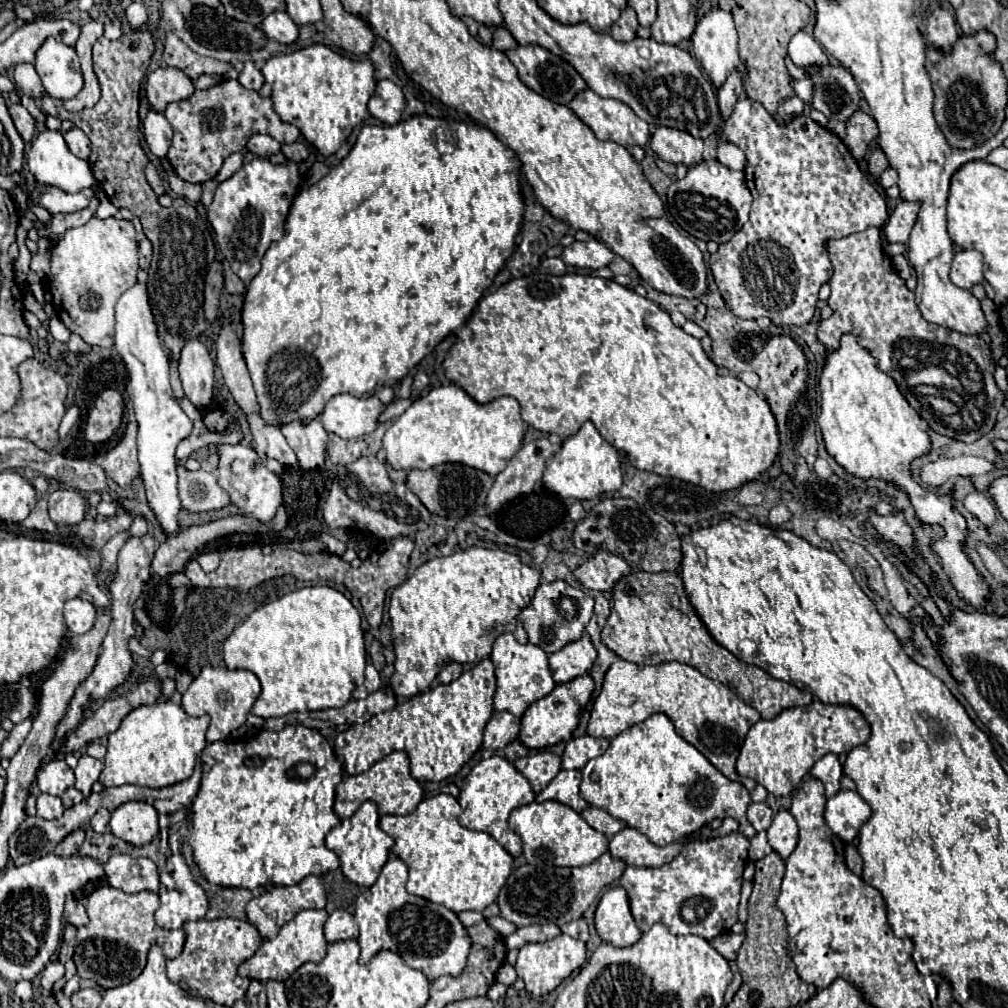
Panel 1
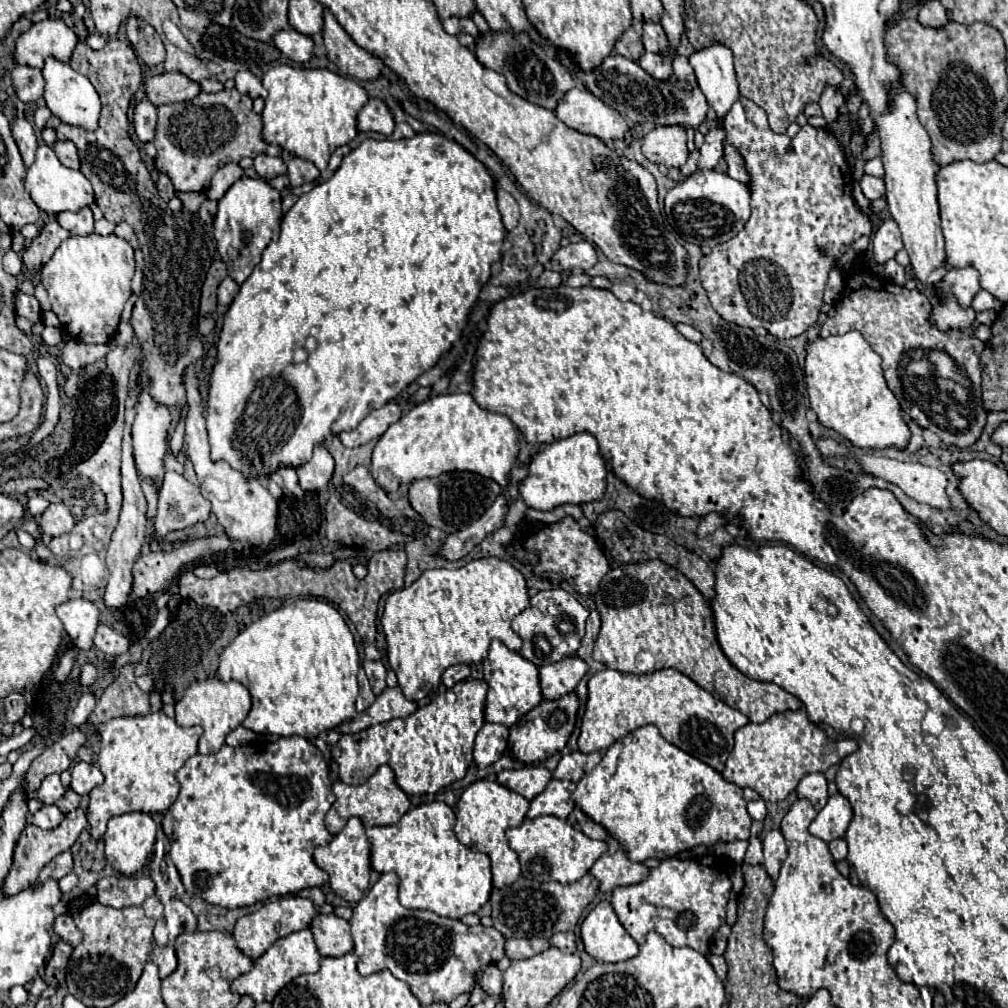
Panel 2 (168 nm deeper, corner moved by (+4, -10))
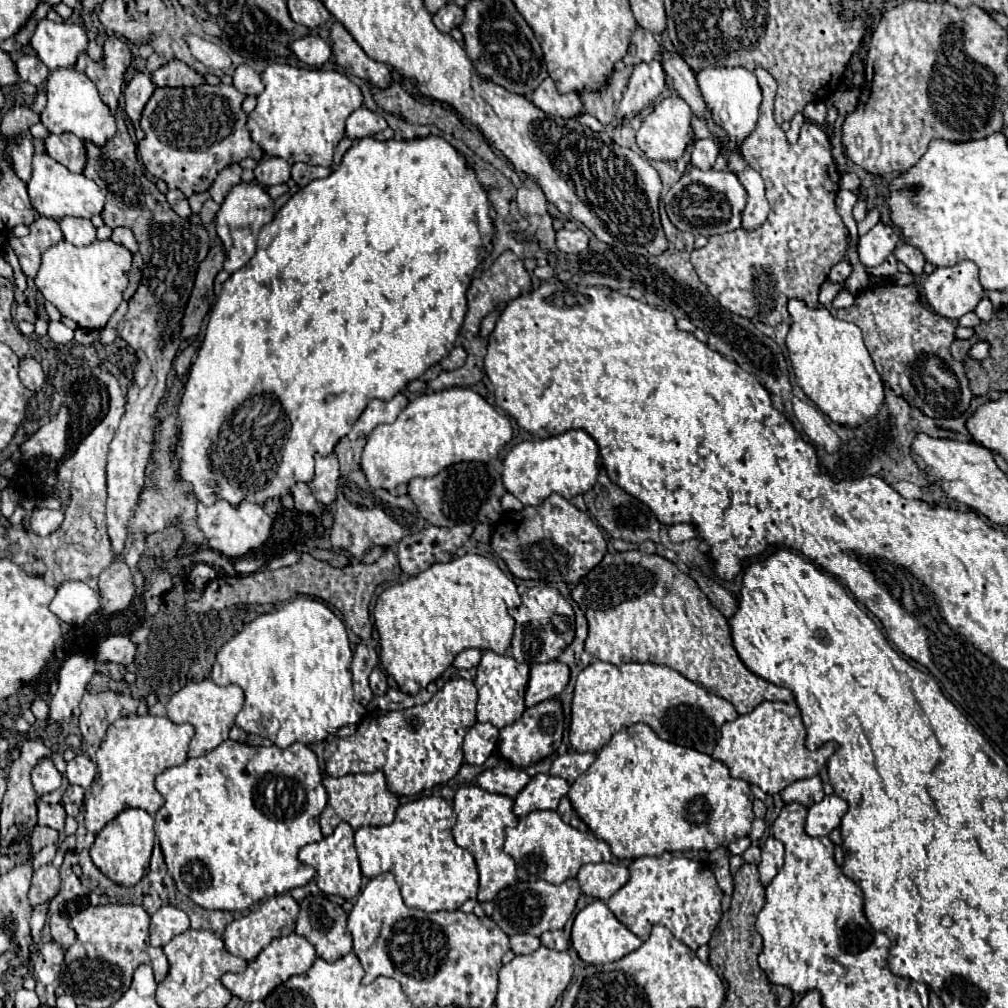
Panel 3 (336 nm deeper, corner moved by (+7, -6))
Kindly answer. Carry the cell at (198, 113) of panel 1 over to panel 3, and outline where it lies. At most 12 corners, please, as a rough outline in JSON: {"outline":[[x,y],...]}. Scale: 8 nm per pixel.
{"outline":[[234,85],[156,89],[146,171],[186,197],[262,147]]}

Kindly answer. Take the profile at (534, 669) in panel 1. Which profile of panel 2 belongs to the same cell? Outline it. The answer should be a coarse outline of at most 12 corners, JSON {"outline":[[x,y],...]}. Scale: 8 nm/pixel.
{"outline":[[501,641],[483,661],[487,723],[543,701],[537,667]]}

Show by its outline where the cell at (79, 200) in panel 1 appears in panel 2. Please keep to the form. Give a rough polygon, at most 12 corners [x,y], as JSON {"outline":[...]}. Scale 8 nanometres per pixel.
{"outline":[[89,207],[79,213],[59,213],[57,221],[71,235],[93,233]]}

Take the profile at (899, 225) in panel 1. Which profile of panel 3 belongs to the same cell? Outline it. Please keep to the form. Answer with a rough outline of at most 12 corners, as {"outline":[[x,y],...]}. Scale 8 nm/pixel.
{"outline":[[876,223],[858,243],[860,263],[878,267],[900,237]]}

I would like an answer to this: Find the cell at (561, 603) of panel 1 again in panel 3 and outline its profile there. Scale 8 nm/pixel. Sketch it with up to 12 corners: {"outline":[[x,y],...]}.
{"outline":[[550,585],[524,593],[512,657],[558,659],[574,639],[574,609]]}

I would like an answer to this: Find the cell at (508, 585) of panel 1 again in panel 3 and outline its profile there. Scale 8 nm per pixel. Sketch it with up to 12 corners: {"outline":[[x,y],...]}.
{"outline":[[468,553],[382,591],[380,663],[416,695],[464,649],[504,655],[522,603]]}

